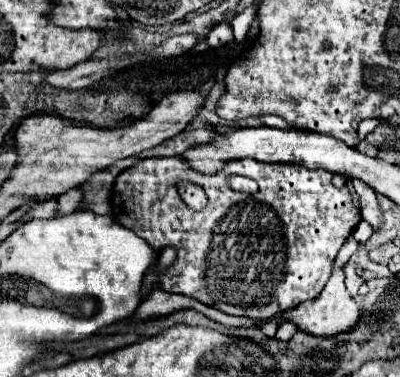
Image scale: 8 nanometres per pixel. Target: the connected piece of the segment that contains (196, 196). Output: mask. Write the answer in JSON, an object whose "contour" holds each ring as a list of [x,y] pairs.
{"contour":[[[181,183],[181,185],[179,185],[179,193],[181,193],[183,201],[185,201],[191,209],[195,209],[195,211],[199,211],[199,209],[203,209],[203,207],[207,205],[207,195],[203,193],[203,189],[201,189],[199,185]]]}

